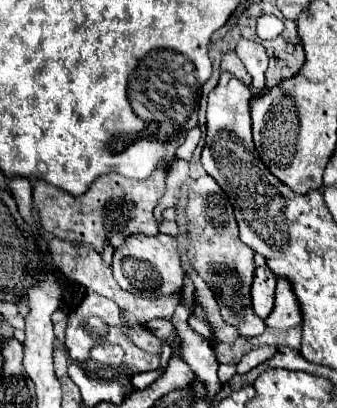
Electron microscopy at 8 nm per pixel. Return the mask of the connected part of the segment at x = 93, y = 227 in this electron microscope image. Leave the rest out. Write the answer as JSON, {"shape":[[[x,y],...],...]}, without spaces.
{"shape":[[[157,168],[157,172],[153,172],[153,176],[149,176],[149,180],[131,180],[131,178],[123,178],[121,174],[105,174],[105,176],[99,176],[89,186],[89,190],[81,196],[69,196],[67,192],[53,188],[53,184],[45,184],[43,180],[33,180],[33,204],[39,208],[43,230],[59,236],[63,240],[69,240],[69,242],[95,246],[97,252],[103,252],[105,240],[109,240],[111,246],[117,248],[117,246],[121,246],[121,242],[127,240],[127,236],[137,234],[137,232],[155,236],[157,220],[153,216],[153,210],[155,210],[157,202],[161,200],[163,192],[165,192],[165,168]]]}

